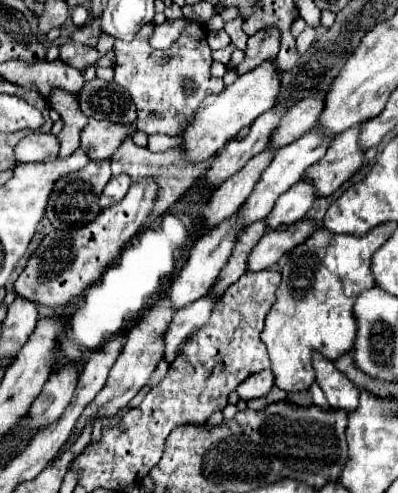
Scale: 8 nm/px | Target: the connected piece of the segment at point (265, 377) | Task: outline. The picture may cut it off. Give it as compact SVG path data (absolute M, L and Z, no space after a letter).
M265 369L261 373L255 373L253 377L247 377L239 387L237 387L237 395L243 399L243 401L249 401L249 399L257 399L257 397L265 397L271 387L275 385L273 381L273 373L271 369Z

